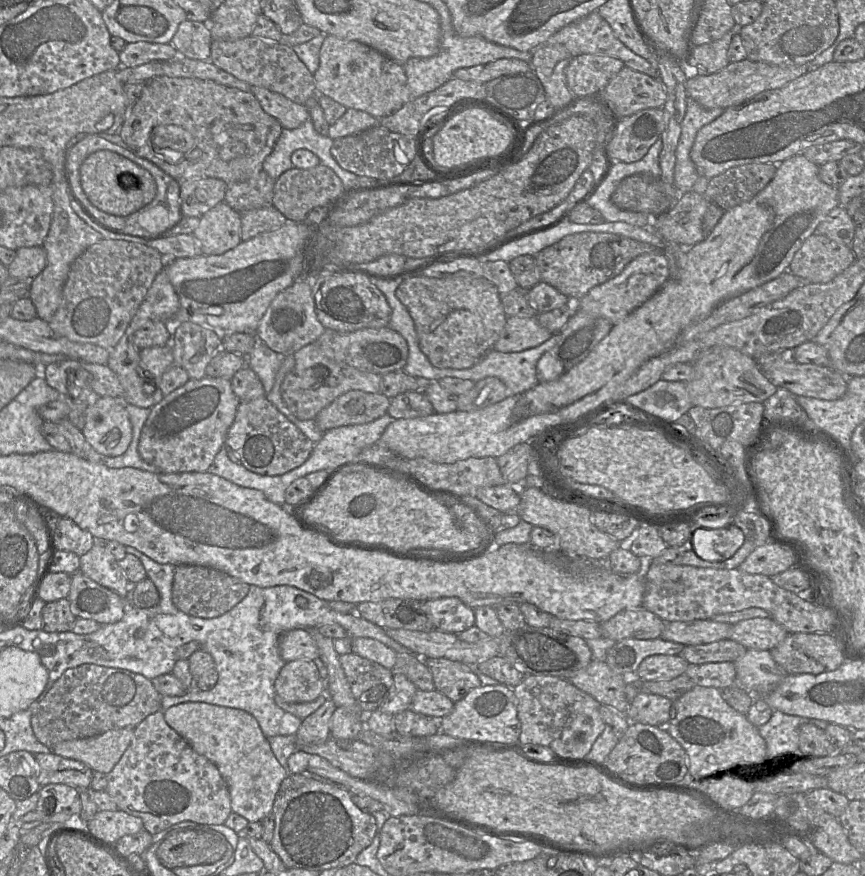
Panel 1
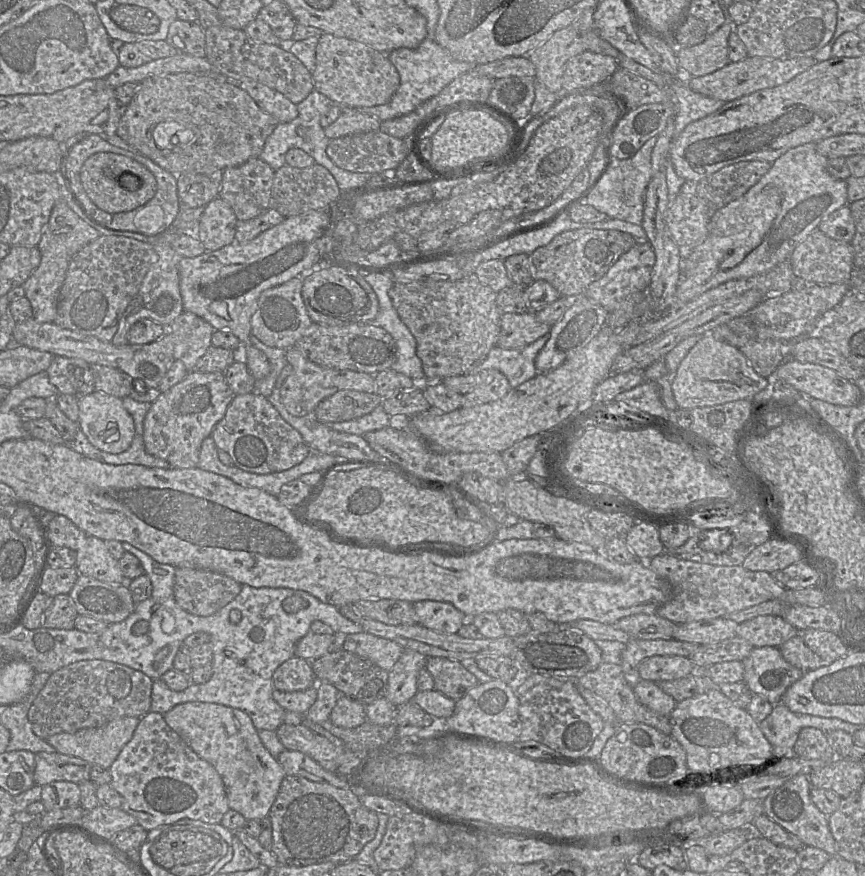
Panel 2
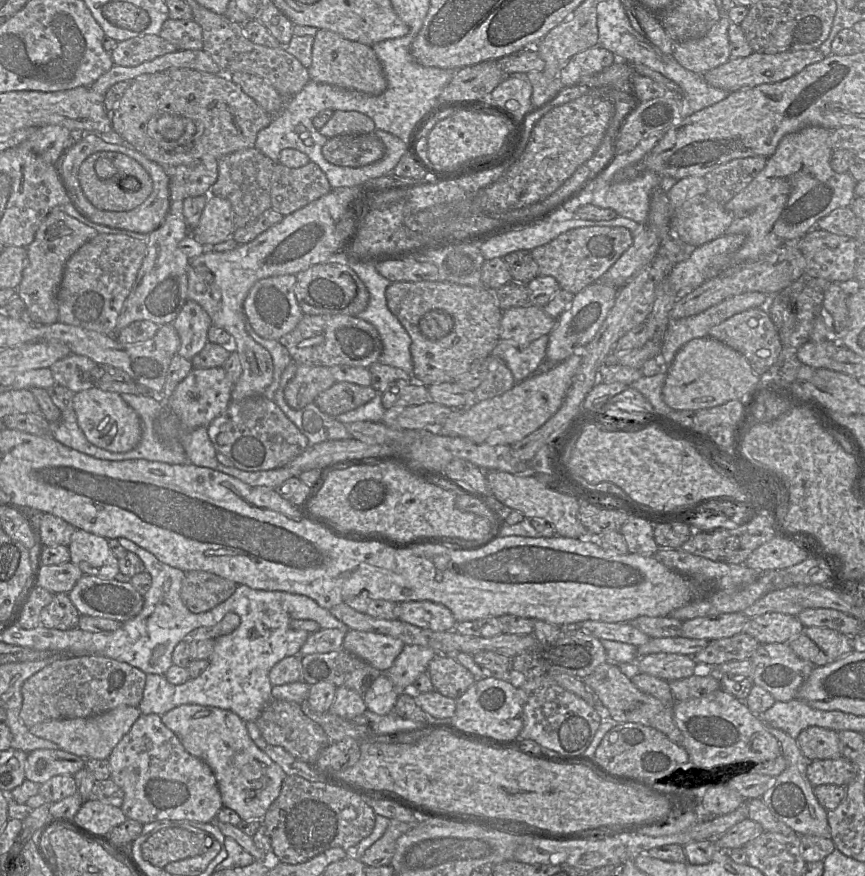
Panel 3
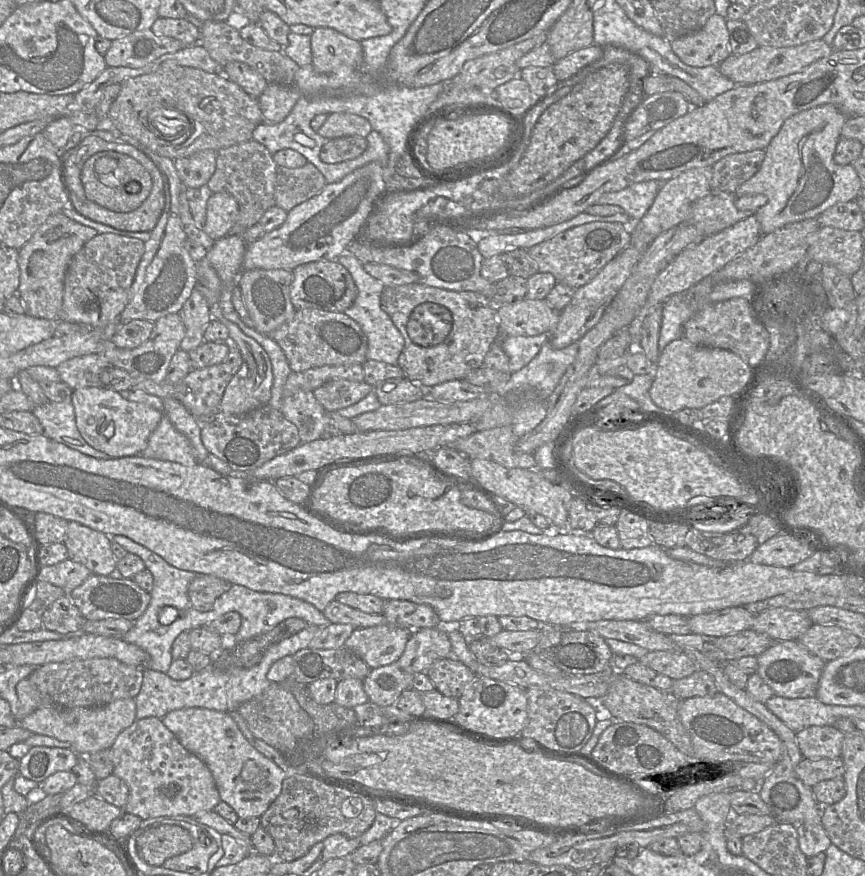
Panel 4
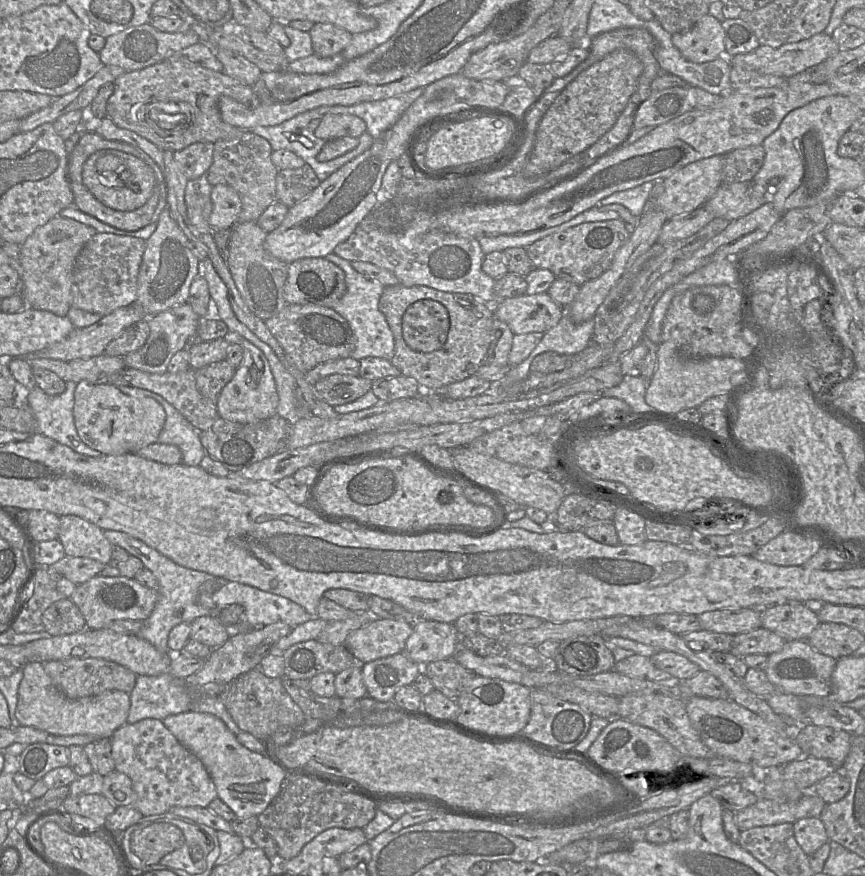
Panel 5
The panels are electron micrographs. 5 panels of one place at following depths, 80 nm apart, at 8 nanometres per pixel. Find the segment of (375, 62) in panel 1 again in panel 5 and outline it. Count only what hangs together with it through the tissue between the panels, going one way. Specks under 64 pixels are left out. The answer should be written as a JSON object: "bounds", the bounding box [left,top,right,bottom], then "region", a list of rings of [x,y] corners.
{"bounds":[310,23,352,58],"region":[[[316,23],[310,30],[314,54],[330,58],[340,54],[351,42],[352,34],[328,23]]]}

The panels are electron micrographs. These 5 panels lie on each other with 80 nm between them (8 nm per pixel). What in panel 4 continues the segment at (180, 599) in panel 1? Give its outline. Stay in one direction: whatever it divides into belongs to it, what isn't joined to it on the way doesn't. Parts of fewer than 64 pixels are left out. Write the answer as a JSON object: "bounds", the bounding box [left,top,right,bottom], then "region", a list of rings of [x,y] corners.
{"bounds":[188,574,232,612],"region":[[[197,574],[188,587],[188,596],[194,609],[206,612],[212,609],[215,600],[229,590],[232,583],[221,578]]]}

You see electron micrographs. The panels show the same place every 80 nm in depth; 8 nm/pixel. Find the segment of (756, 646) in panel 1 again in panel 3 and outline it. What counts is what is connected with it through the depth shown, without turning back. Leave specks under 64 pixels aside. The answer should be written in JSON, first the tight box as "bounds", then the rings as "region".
{"bounds":[743,612,804,644],"region":[[[778,612],[765,613],[750,618],[743,632],[760,644],[789,643],[804,629],[797,616]]]}

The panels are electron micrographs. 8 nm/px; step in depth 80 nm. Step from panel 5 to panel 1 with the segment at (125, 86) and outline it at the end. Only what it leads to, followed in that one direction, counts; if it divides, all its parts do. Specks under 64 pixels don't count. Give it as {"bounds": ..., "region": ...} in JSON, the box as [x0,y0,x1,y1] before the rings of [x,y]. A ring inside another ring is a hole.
{"bounds":[119,75,282,184],"region":[[[161,75],[145,84],[140,97],[131,105],[119,135],[135,155],[149,160],[176,180],[218,178],[229,184],[246,181],[263,170],[263,162],[272,152],[282,130],[280,122],[263,110],[250,91],[212,80]],[[160,125],[177,125],[187,130],[194,139],[195,148],[187,154],[182,152],[182,156],[172,153],[173,156],[169,158],[156,152],[151,132]]]}

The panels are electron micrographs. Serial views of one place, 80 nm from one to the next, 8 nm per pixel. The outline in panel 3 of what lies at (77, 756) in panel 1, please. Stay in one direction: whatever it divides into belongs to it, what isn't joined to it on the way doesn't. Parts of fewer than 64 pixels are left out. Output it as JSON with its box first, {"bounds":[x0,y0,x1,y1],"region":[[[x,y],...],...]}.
{"bounds":[28,706,140,759],"region":[[[120,706],[89,717],[49,720],[28,728],[33,735],[50,740],[61,750],[83,759],[108,759],[113,749],[140,716],[138,707]]]}

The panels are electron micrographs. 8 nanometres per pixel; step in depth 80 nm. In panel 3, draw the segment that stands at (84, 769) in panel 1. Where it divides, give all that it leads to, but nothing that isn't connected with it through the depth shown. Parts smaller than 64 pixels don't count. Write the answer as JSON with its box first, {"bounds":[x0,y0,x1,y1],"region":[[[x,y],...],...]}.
{"bounds":[25,749,86,784],"region":[[[36,749],[28,753],[25,777],[43,784],[56,775],[71,775],[86,767],[86,760],[64,750]]]}

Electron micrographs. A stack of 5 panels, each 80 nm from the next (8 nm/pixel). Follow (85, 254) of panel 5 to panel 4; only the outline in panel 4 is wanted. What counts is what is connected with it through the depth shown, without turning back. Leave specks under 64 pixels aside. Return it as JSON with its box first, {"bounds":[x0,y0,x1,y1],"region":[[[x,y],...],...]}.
{"bounds":[61,233,145,329],"region":[[[112,233],[97,234],[71,259],[64,278],[61,320],[95,329],[104,329],[119,320],[130,299],[136,271],[145,252],[145,243],[137,238]]]}

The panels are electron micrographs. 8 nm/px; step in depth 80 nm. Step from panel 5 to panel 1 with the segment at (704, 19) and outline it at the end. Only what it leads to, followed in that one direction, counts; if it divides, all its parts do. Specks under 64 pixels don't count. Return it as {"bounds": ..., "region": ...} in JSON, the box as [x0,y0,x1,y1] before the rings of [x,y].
{"bounds":[688,28,737,75],"region":[[[737,28],[727,32],[719,40],[708,44],[694,46],[688,65],[697,70],[698,75],[710,75],[719,72],[729,63],[728,49],[731,39],[737,33]]]}

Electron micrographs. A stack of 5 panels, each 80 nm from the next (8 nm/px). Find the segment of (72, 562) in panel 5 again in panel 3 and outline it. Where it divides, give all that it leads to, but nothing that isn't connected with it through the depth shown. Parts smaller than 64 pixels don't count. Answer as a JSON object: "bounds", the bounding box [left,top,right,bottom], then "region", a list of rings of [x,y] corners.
{"bounds":[38,561,82,594],"region":[[[70,561],[59,565],[43,565],[38,586],[55,594],[69,593],[82,575],[81,569]]]}

